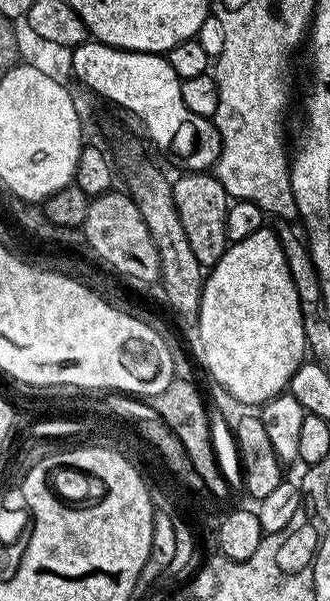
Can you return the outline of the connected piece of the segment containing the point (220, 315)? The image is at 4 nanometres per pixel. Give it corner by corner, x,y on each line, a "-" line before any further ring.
264,228
253,232
253,236
245,236
245,240
230,243
219,263
210,267
203,283
197,335
201,342
201,361
207,365
214,385
227,390
247,408
262,407
264,402
290,387
293,372
303,365
308,348
301,324
301,304
297,304
297,288
293,288
285,253
274,229

